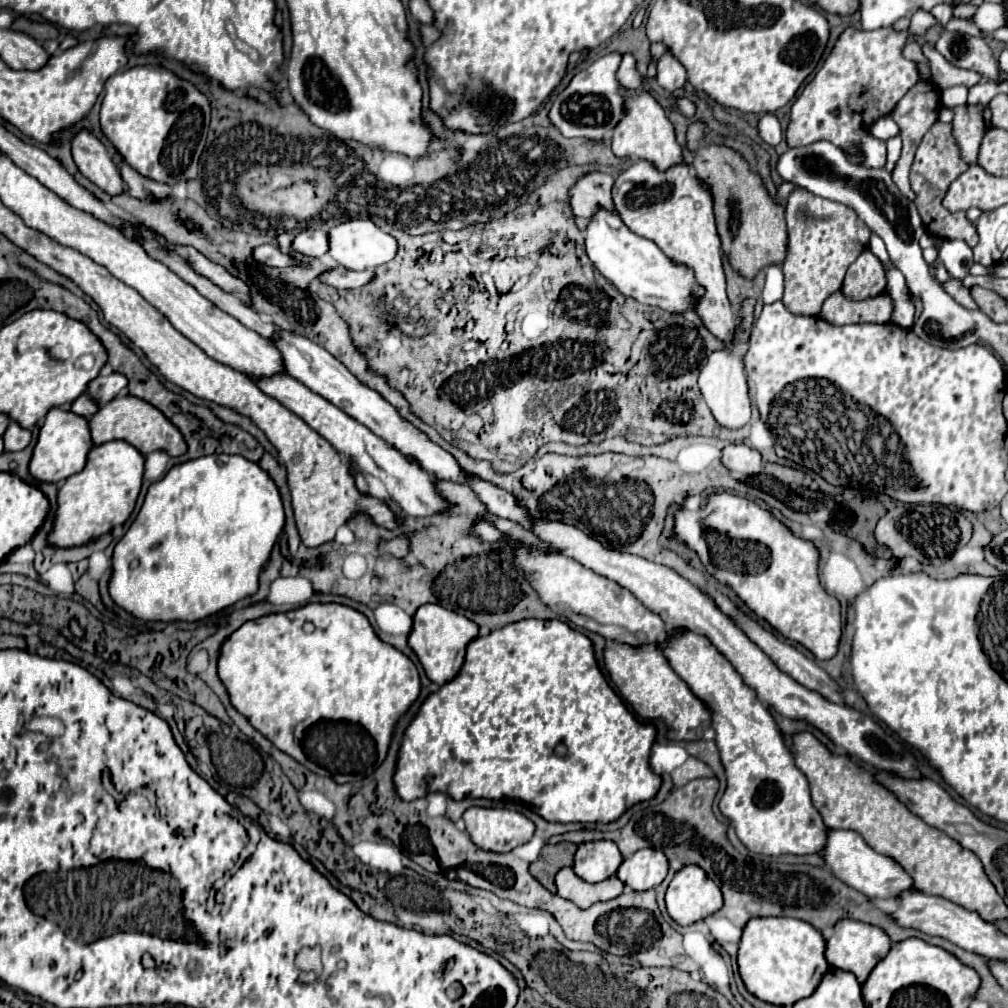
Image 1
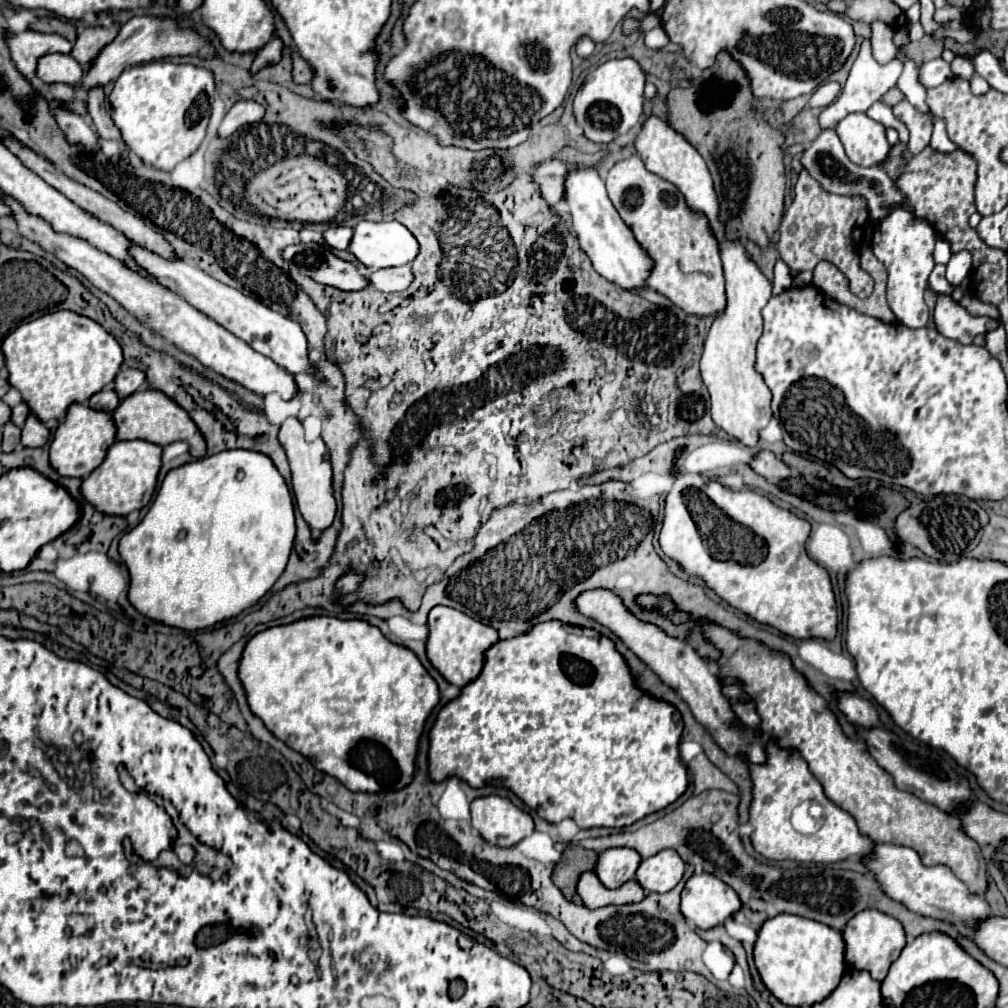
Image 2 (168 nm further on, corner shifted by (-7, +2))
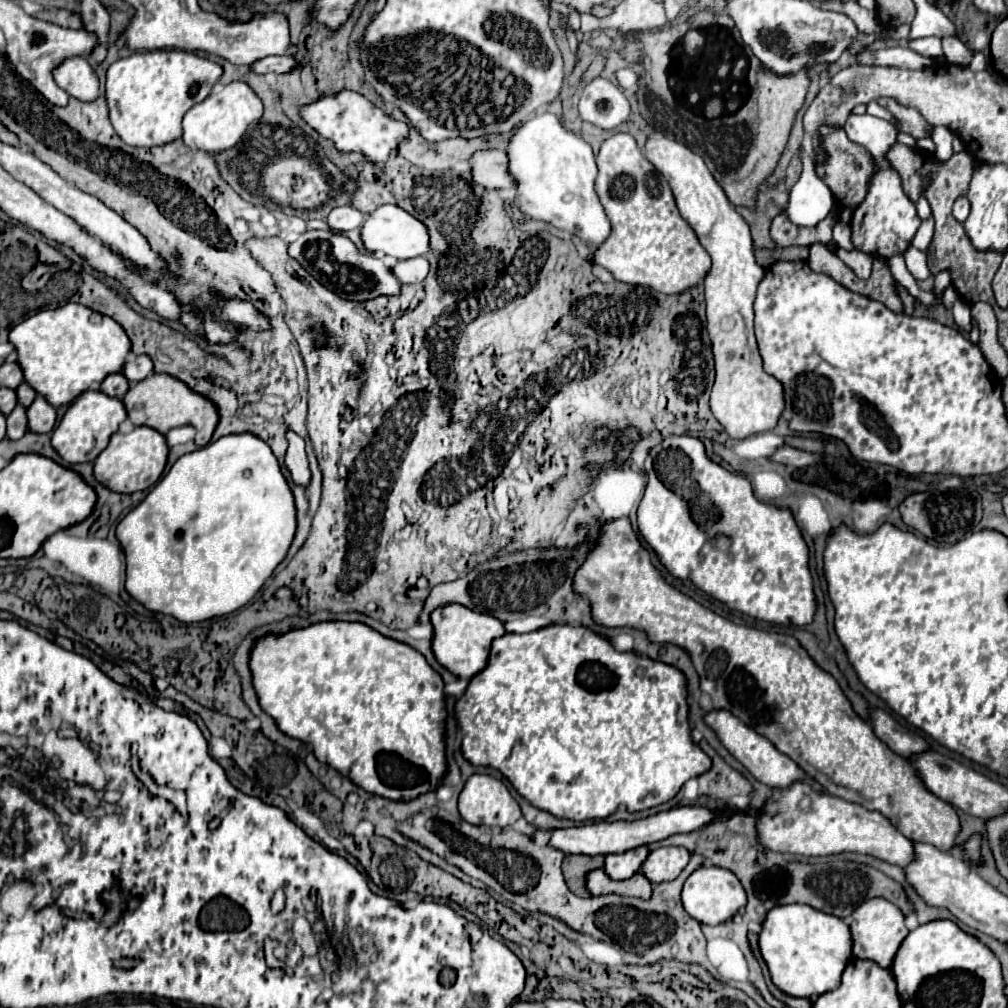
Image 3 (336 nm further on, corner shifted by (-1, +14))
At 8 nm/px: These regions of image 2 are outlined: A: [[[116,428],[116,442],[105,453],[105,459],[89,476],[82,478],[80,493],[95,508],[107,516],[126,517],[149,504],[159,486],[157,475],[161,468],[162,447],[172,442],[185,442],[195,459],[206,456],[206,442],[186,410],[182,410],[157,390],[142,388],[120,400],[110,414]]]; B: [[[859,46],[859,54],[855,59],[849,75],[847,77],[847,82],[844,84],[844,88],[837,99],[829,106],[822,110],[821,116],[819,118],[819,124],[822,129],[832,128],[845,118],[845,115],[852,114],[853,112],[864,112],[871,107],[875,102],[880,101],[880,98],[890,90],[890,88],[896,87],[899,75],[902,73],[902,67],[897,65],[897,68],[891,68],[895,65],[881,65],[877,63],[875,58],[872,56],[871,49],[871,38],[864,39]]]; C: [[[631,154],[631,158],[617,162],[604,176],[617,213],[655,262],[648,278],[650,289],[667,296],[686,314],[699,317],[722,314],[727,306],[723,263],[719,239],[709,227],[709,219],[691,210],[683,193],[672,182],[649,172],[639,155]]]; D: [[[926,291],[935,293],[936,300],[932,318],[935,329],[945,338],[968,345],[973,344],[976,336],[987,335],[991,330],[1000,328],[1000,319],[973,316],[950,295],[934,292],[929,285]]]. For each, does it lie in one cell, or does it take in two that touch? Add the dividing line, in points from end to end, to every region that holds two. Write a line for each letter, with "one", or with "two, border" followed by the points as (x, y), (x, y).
A: two, border (116, 441), (137, 438), (156, 443), (161, 447)
B: one
C: one
D: one

